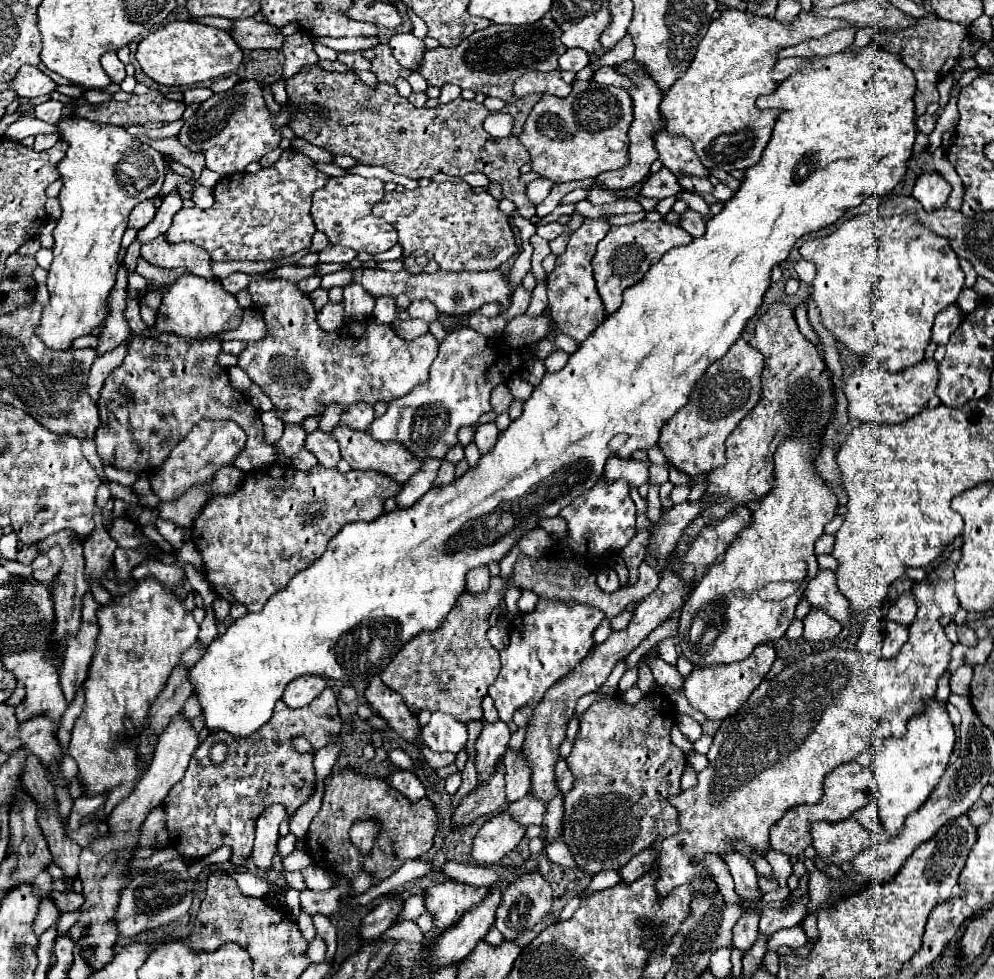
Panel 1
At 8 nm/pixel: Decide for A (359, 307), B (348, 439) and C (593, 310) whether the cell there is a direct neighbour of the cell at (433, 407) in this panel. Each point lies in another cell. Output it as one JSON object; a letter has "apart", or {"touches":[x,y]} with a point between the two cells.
{"A":"apart","B":{"touches":[395,441]},"C":{"touches":[569,335]}}

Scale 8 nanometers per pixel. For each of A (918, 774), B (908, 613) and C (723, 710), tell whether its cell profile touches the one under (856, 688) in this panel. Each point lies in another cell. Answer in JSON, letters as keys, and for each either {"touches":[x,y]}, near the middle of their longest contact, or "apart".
{"A":{"touches":[909,719]},"B":{"touches":[916,607]},"C":{"touches":[745,700]}}

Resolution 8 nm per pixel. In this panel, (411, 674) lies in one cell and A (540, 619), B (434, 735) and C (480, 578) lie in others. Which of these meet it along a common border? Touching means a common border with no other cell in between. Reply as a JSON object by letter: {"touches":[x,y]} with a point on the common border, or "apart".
{"A":{"touches":[497,674]},"B":{"touches":[449,715]},"C":{"touches":[479,593]}}

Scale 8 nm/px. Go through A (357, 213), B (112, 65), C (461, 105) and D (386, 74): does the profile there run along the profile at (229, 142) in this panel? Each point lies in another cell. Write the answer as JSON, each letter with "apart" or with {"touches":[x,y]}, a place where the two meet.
{"A":"apart","B":"apart","C":{"touches":[293,114]},"D":"apart"}

